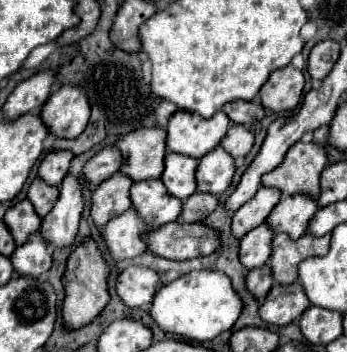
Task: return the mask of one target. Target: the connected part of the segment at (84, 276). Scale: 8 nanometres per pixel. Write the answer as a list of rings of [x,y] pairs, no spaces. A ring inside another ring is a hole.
[[[92,240],[74,248],[74,252],[68,258],[64,278],[62,278],[64,292],[66,292],[64,302],[62,302],[62,320],[64,320],[66,330],[78,330],[86,326],[102,312],[102,308],[108,304],[108,298],[110,298],[108,288],[106,288],[106,278],[108,278],[108,266]]]

